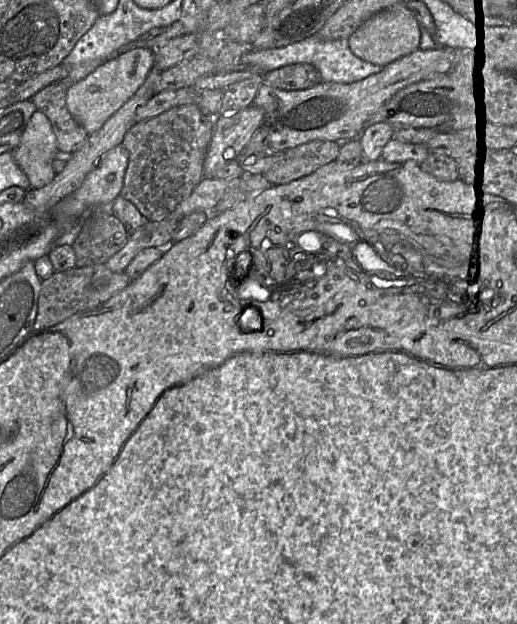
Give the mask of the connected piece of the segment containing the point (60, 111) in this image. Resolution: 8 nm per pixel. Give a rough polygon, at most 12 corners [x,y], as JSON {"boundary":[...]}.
{"boundary":[[52,83],[31,101],[49,119],[58,151],[89,135],[67,109],[68,87]]}

